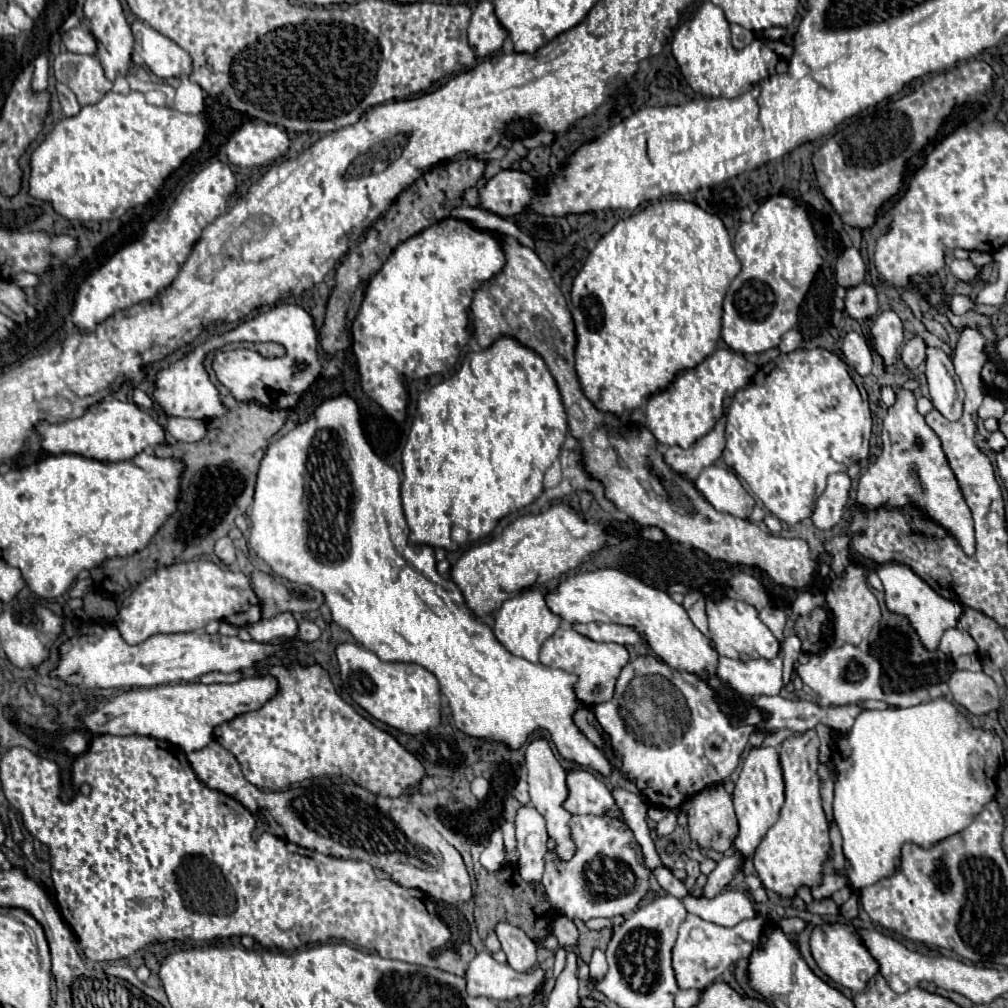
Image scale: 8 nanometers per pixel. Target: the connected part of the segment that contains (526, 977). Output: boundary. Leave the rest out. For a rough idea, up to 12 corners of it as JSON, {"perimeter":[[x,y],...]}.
{"perimeter":[[486,951],[466,970],[468,994],[494,1002],[532,996],[542,968],[516,972]]}

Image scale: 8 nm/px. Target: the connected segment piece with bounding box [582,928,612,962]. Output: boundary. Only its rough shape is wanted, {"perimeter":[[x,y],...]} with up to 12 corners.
{"perimeter":[[612,930],[584,934],[584,962],[590,960],[592,948],[606,950]]}

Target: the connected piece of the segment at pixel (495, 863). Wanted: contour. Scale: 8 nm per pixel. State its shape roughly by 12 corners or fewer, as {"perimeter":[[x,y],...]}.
{"perimeter":[[500,828],[480,854],[486,870],[498,870],[506,864]]}

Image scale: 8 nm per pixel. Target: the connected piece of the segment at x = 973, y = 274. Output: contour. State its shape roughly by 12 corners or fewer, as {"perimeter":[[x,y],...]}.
{"perimeter":[[972,260],[954,262],[952,276],[962,282],[974,282],[980,268]]}

